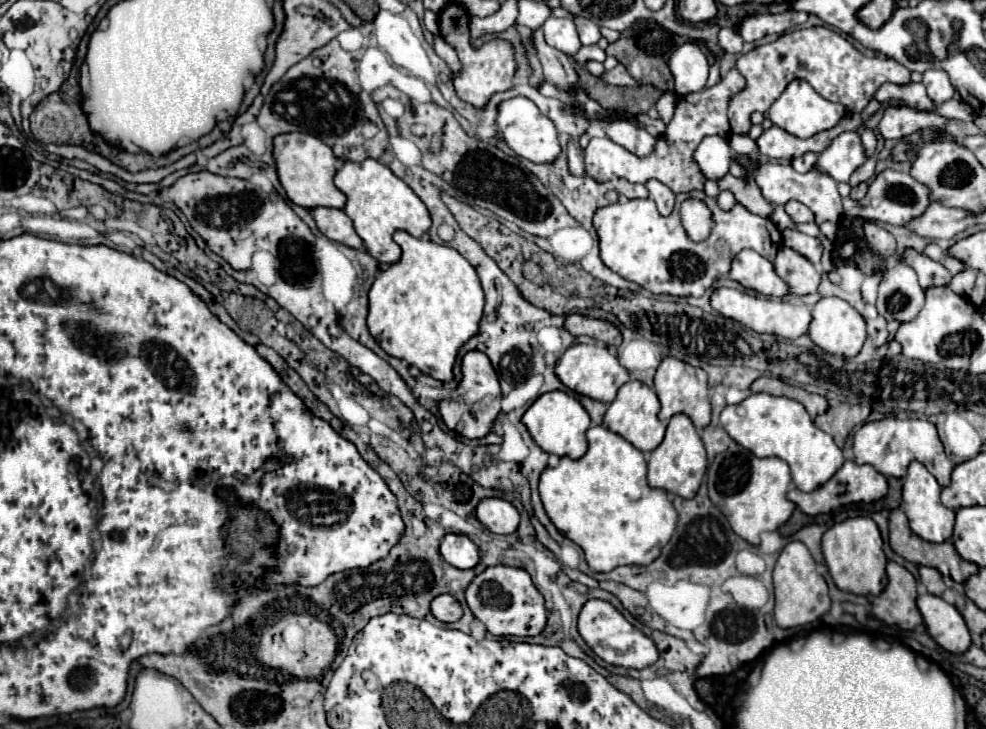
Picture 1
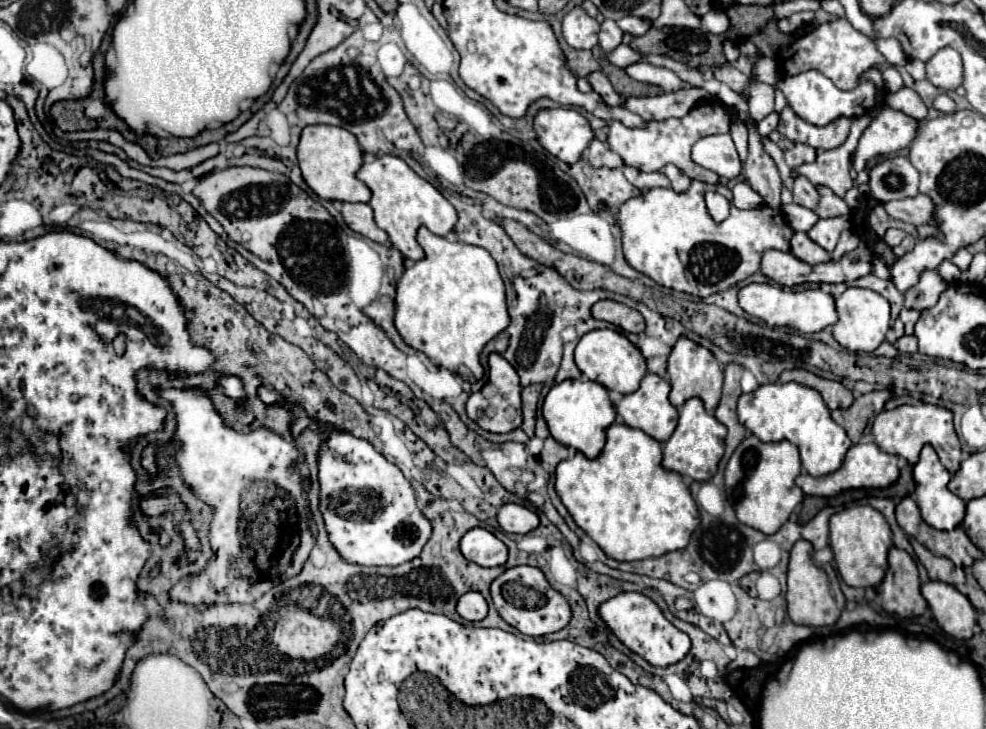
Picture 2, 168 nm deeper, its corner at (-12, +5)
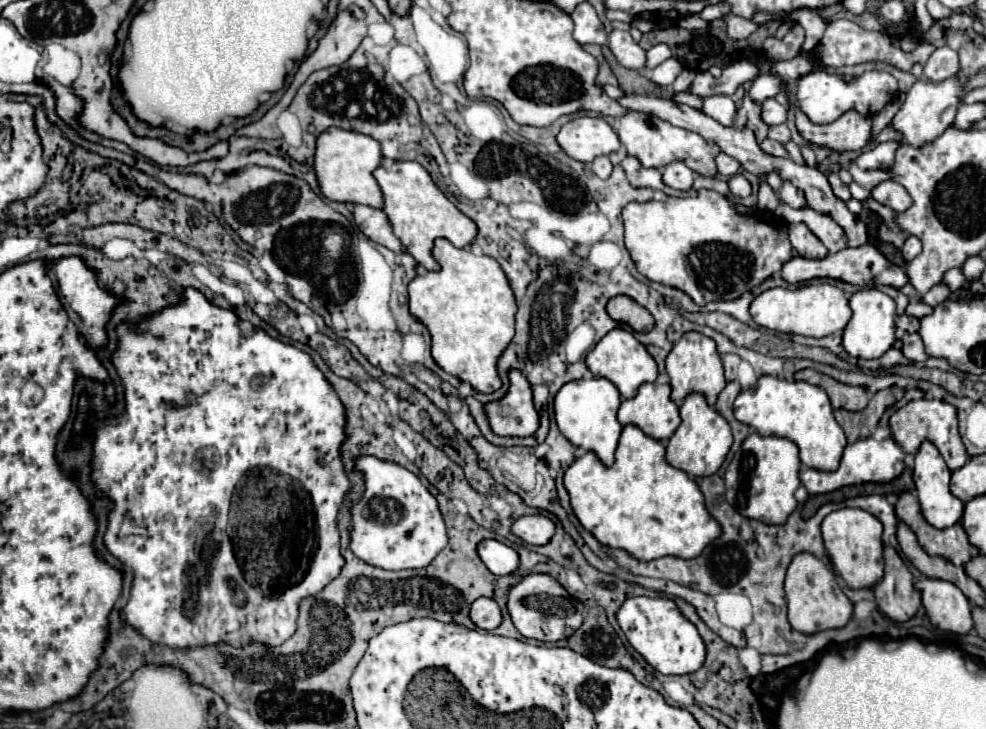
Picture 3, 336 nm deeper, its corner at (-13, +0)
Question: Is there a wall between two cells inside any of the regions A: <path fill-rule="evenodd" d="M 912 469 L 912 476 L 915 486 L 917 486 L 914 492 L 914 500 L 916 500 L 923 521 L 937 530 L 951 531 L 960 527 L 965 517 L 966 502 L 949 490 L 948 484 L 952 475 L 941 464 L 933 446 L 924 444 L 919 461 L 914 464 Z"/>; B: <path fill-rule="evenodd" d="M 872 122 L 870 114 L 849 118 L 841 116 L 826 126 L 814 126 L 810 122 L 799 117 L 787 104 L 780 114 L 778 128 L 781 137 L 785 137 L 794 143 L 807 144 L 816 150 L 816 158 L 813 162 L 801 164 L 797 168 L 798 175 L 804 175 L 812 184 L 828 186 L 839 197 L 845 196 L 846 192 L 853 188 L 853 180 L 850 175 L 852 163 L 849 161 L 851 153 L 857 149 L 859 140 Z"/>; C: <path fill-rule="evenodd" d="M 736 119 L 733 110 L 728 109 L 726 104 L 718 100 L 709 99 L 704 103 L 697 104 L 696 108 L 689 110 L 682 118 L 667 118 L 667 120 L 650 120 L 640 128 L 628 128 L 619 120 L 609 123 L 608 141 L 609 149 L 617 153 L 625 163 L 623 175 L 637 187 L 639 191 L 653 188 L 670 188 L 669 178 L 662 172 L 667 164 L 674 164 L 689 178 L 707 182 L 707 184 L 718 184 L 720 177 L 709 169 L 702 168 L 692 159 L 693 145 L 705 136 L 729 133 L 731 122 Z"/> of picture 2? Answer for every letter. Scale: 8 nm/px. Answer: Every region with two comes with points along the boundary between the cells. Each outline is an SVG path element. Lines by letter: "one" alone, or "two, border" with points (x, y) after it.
A: one
B: two, border (852, 119), (848, 135), (842, 144), (833, 149), (821, 148), (816, 150)
C: two, border (625, 165), (631, 165), (648, 172), (661, 171)

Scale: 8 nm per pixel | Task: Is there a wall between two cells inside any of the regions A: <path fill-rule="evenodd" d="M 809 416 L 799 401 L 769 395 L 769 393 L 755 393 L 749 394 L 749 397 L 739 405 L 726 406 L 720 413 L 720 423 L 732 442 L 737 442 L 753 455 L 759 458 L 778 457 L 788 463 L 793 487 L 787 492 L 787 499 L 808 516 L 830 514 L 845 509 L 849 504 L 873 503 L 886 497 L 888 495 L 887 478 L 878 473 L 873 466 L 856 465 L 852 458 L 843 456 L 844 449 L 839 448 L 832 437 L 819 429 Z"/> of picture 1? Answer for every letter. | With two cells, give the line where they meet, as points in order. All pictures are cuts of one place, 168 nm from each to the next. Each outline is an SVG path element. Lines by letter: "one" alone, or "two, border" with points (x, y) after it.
A: two, border (847, 458), (827, 480), (813, 490), (805, 491), (793, 487)

